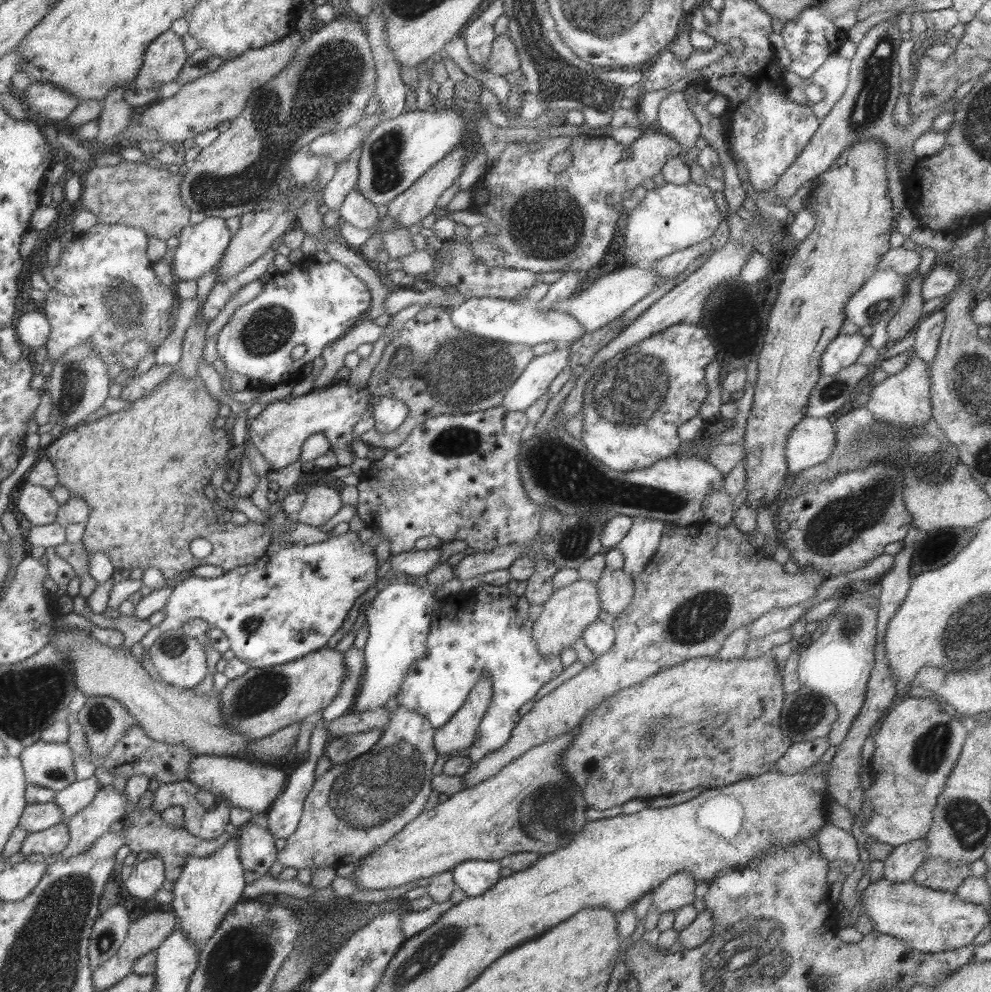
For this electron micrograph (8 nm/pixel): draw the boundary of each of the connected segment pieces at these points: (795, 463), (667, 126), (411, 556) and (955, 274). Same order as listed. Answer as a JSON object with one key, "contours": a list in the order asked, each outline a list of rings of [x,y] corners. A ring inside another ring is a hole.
{"contours":[[[[804,416],[785,441],[784,455],[789,472],[799,472],[823,462],[832,452],[834,428],[830,417]]],[[[683,90],[668,93],[660,100],[654,128],[677,141],[681,150],[695,146],[695,140],[700,136],[700,124],[689,110]]],[[[439,546],[423,550],[412,548],[407,552],[391,555],[388,561],[390,570],[393,572],[400,572],[400,574],[408,576],[421,576],[430,572],[439,564],[439,556]]],[[[933,265],[920,287],[921,299],[926,301],[951,294],[961,282],[961,277],[960,270],[954,265],[952,267]]]]}

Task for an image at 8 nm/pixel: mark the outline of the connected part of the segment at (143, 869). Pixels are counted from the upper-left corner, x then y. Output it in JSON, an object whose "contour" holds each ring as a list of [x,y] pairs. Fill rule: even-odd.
{"contour":[[[154,857],[136,862],[123,884],[131,896],[150,900],[153,894],[162,887],[164,880],[164,864],[161,858]]]}

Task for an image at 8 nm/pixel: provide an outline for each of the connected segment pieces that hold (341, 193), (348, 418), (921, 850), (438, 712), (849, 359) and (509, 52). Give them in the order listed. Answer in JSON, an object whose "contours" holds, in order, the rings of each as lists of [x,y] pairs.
{"contours":[[[[362,142],[354,148],[348,157],[336,165],[334,175],[321,191],[321,208],[338,210],[347,193],[354,188],[357,180],[357,161],[360,157]]],[[[334,382],[327,386],[327,390],[317,390],[317,392],[307,392],[302,396],[291,396],[286,395],[282,400],[277,400],[268,403],[265,408],[263,408],[253,419],[247,421],[248,423],[248,434],[247,441],[250,441],[253,446],[259,451],[259,454],[265,458],[268,462],[269,470],[279,470],[280,468],[285,468],[289,464],[293,464],[295,460],[298,460],[301,444],[307,436],[311,434],[317,434],[317,432],[322,432],[329,443],[329,448],[335,454],[335,462],[337,466],[349,466],[351,462],[356,458],[351,451],[349,446],[353,442],[353,426],[356,422],[361,420],[361,416],[365,414],[366,410],[371,411],[371,416],[374,418],[373,429],[381,434],[385,432],[391,432],[395,430],[401,423],[404,422],[405,417],[408,413],[408,408],[405,403],[395,400],[391,397],[379,397],[369,394],[369,390],[366,388],[354,388],[349,386],[347,382]]],[[[925,838],[893,847],[887,859],[883,860],[882,877],[891,882],[909,881],[913,872],[923,863],[925,851]]],[[[479,582],[469,590],[452,593],[432,612],[425,641],[426,653],[409,665],[396,694],[398,706],[416,710],[434,729],[444,726],[461,708],[469,691],[484,672],[491,683],[491,698],[481,717],[472,763],[499,750],[519,721],[519,708],[535,692],[564,669],[559,656],[542,657],[532,635],[534,621],[528,617],[530,602],[510,593],[507,585]]],[[[838,334],[823,349],[819,361],[820,376],[833,374],[855,361],[869,336],[862,334]]],[[[507,33],[495,35],[491,53],[485,64],[481,66],[493,74],[506,75],[520,68],[520,60],[515,50],[515,44]]]]}

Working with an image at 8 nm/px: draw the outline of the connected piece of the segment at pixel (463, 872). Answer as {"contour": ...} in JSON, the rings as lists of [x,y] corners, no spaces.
{"contour":[[[473,859],[461,862],[452,869],[452,881],[468,897],[475,897],[489,890],[499,879],[501,866],[497,861]]]}

